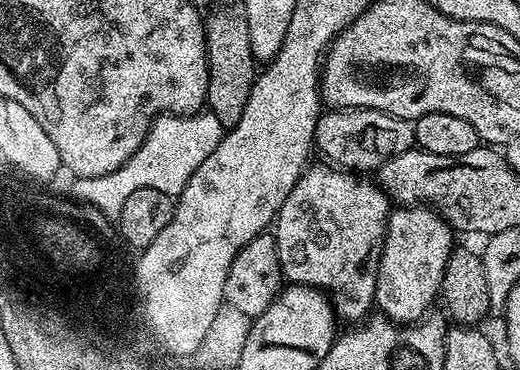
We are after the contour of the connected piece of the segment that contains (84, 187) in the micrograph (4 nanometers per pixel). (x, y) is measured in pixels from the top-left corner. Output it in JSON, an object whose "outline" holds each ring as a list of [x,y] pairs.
{"outline":[[[198,111],[192,115],[162,115],[147,131],[139,151],[127,159],[123,167],[98,177],[79,177],[72,183],[72,200],[84,205],[93,205],[105,217],[115,219],[127,199],[127,195],[140,189],[158,189],[170,195],[183,191],[187,179],[195,175],[195,167],[215,151],[223,136],[223,126],[215,115],[208,111]]]}

